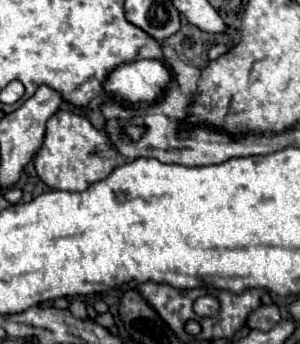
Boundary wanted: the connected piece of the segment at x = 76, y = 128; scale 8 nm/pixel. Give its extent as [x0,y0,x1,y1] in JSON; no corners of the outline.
[35,111,117,191]

